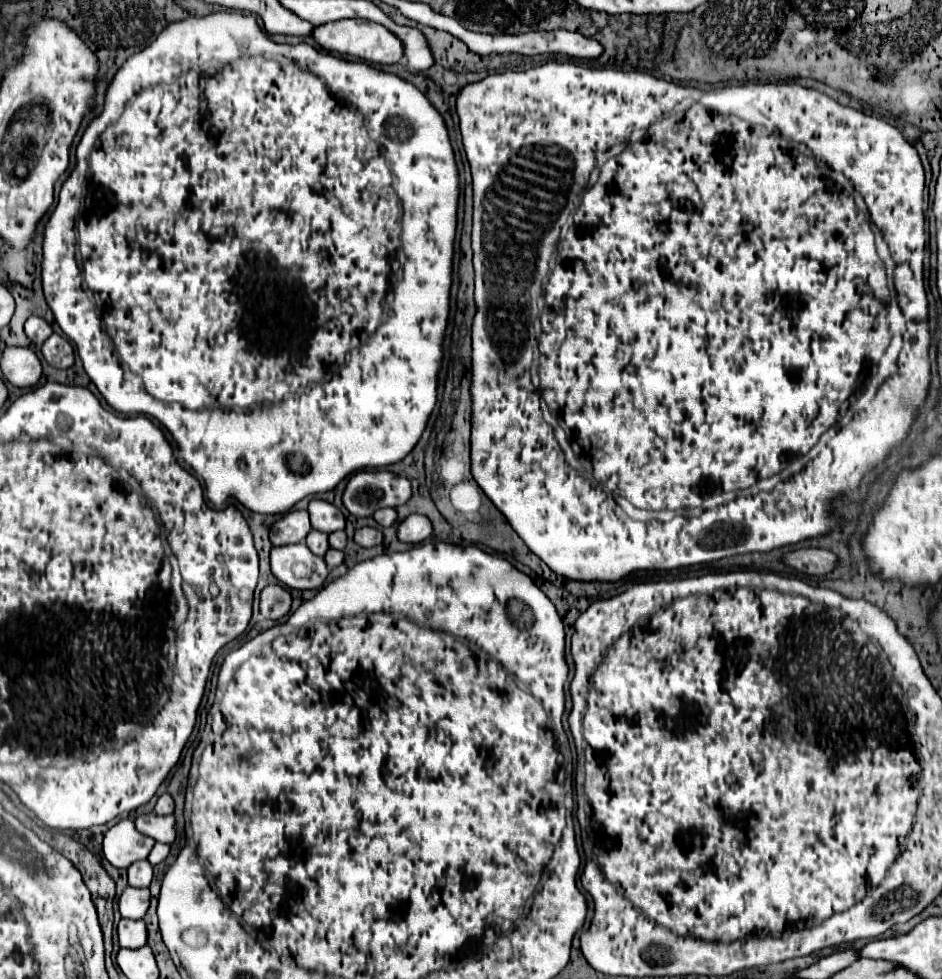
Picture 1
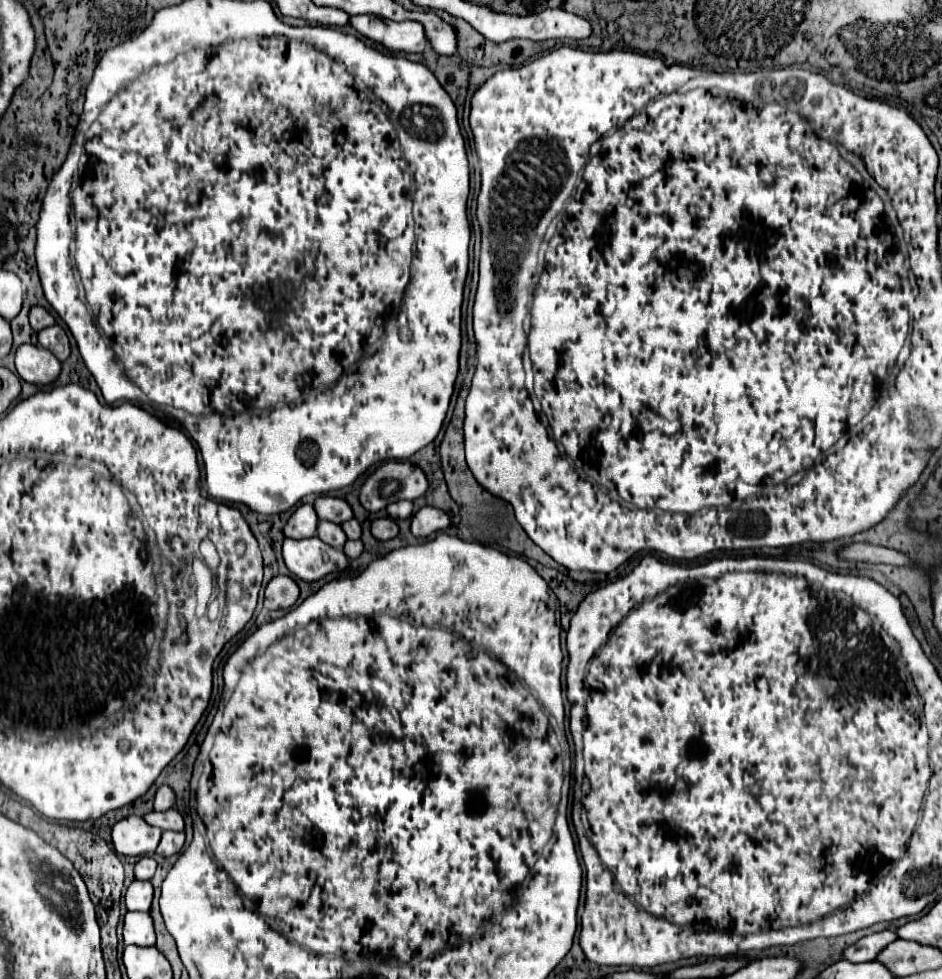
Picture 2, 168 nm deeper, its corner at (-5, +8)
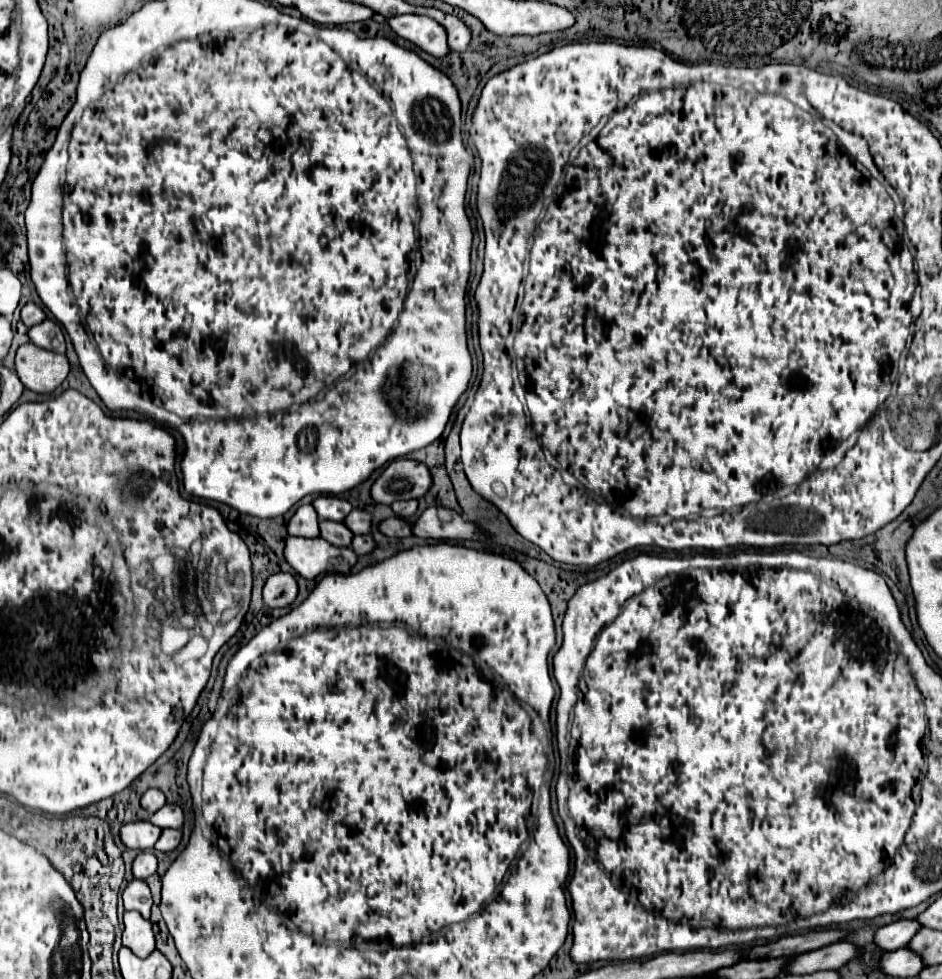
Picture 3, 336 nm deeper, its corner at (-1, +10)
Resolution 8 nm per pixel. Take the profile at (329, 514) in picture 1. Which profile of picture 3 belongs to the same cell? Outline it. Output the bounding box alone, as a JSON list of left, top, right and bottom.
[313,496,353,522]

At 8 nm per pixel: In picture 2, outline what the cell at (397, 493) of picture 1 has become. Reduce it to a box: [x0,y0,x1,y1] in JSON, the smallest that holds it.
[359,460,429,512]

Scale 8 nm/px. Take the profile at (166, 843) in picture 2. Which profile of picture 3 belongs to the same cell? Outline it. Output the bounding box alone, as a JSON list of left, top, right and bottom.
[155,830,181,852]

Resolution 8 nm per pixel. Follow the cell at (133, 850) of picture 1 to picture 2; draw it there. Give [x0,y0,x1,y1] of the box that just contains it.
[113,816,161,856]

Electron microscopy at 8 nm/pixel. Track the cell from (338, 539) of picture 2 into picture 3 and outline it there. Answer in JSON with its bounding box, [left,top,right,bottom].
[319,520,353,546]

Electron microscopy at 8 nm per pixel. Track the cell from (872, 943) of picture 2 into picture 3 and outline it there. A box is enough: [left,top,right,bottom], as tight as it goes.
[873,920,921,952]

